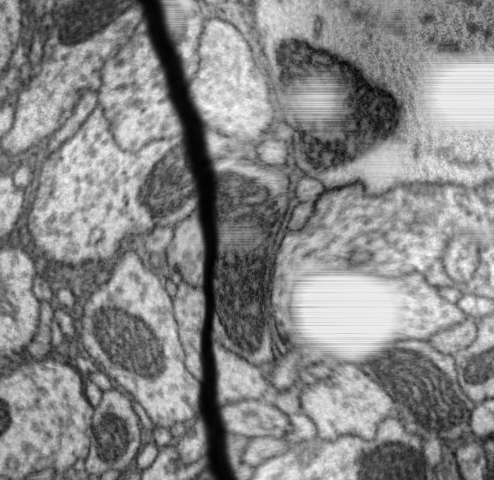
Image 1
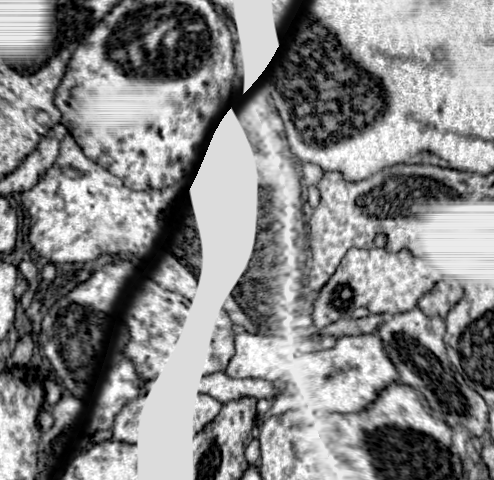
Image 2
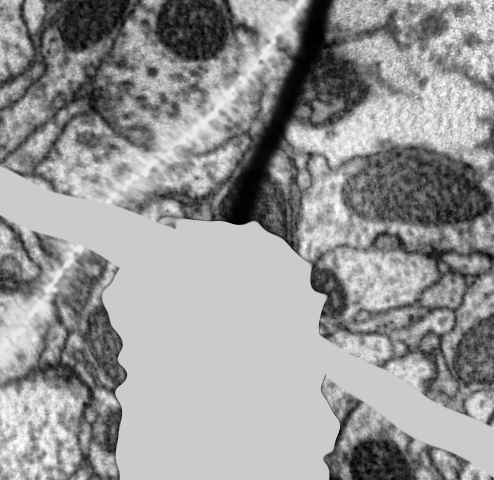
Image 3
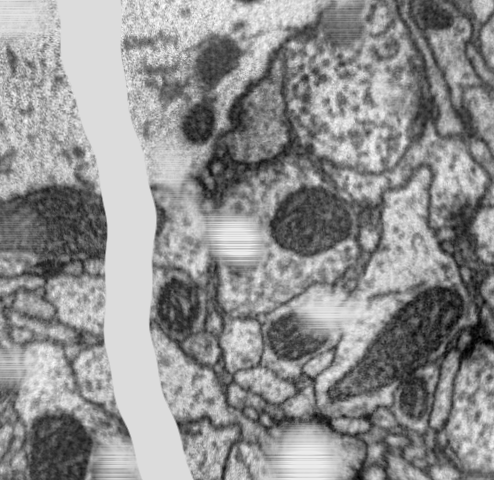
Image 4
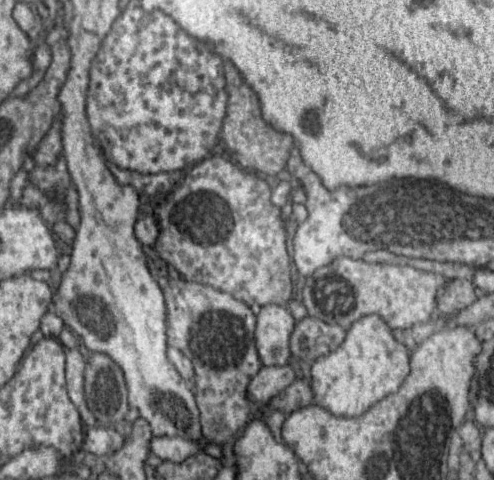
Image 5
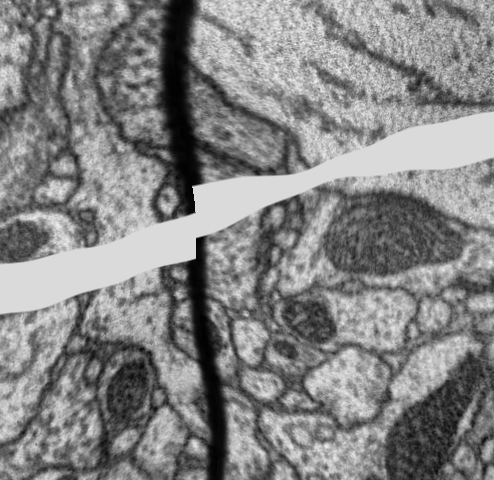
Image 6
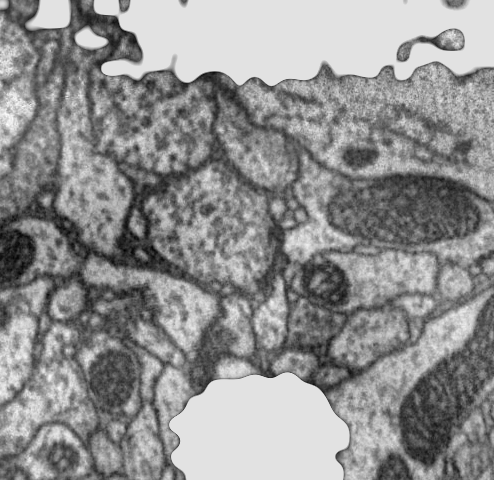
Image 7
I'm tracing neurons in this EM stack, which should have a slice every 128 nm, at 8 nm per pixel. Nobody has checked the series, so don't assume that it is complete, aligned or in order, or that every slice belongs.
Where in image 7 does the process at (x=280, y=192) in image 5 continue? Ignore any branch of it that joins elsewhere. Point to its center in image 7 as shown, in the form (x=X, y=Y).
(x=278, y=206)

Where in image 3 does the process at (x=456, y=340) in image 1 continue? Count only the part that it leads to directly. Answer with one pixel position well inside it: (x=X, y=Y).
(x=448, y=294)

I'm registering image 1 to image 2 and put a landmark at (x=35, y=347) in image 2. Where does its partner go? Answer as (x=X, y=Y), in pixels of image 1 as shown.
(x=73, y=340)

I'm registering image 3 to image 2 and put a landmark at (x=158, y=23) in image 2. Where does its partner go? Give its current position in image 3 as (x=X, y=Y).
(x=190, y=9)

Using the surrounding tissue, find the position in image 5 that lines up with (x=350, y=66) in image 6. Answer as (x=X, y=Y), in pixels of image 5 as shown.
(x=370, y=74)

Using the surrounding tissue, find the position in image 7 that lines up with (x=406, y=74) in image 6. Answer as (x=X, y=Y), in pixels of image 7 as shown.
(x=429, y=84)

